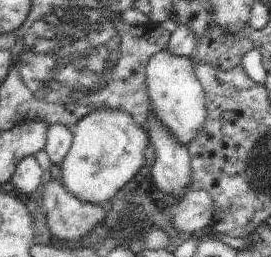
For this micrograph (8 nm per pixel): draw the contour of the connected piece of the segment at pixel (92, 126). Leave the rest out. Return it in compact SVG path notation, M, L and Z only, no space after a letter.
M96 109L76 123L70 150L61 162L63 185L72 196L95 205L108 204L145 164L148 134L131 114Z

